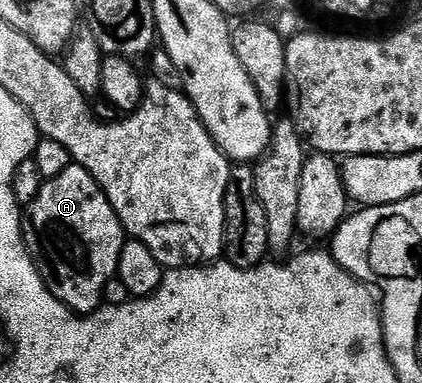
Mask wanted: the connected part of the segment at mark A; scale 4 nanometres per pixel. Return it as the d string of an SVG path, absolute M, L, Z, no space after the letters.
M72 162L67 170L63 170L63 174L42 183L39 194L33 199L27 212L27 244L43 268L45 263L44 271L47 276L49 271L48 279L52 281L49 284L49 293L59 303L68 306L74 314L88 314L102 307L105 287L109 280L116 277L119 254L126 239L127 233L122 228L121 219L115 214L107 194L103 194L103 190L95 182L95 178L91 178L86 168Z

